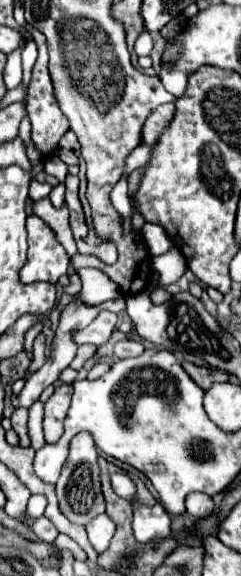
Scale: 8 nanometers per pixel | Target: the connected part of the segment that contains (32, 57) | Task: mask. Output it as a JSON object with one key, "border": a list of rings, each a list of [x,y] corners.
{"border":[[[28,40],[26,42],[26,48],[22,50],[22,68],[24,68],[24,76],[22,76],[22,86],[28,86],[28,82],[30,82],[30,70],[32,70],[32,66],[34,66],[34,62],[36,62],[36,44],[34,44],[34,40]]]}

